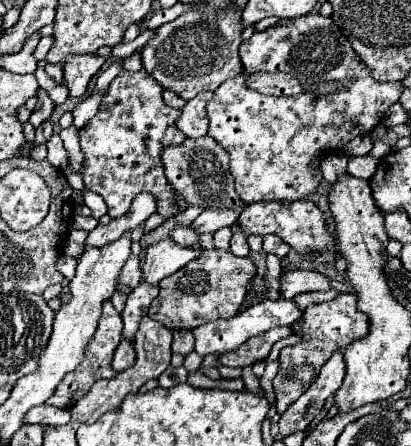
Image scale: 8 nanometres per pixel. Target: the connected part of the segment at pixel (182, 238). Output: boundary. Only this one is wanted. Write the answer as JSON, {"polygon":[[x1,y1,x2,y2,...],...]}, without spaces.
{"polygon":[[178,226,172,231,172,238,178,242,180,246,192,246,198,243,199,235,191,230,189,227]]}

